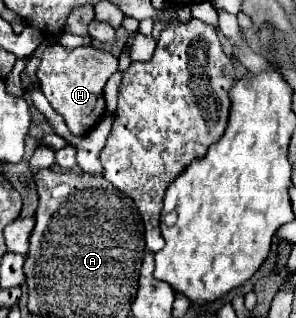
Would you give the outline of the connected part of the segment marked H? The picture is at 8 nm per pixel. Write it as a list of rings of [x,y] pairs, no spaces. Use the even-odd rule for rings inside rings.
[[[58,44],[48,48],[42,56],[42,64],[38,66],[40,88],[52,108],[64,118],[66,126],[74,136],[84,136],[104,114],[106,102],[102,90],[108,78],[118,70],[118,58],[108,50],[100,50],[94,46],[80,46],[74,50],[66,50]]]

